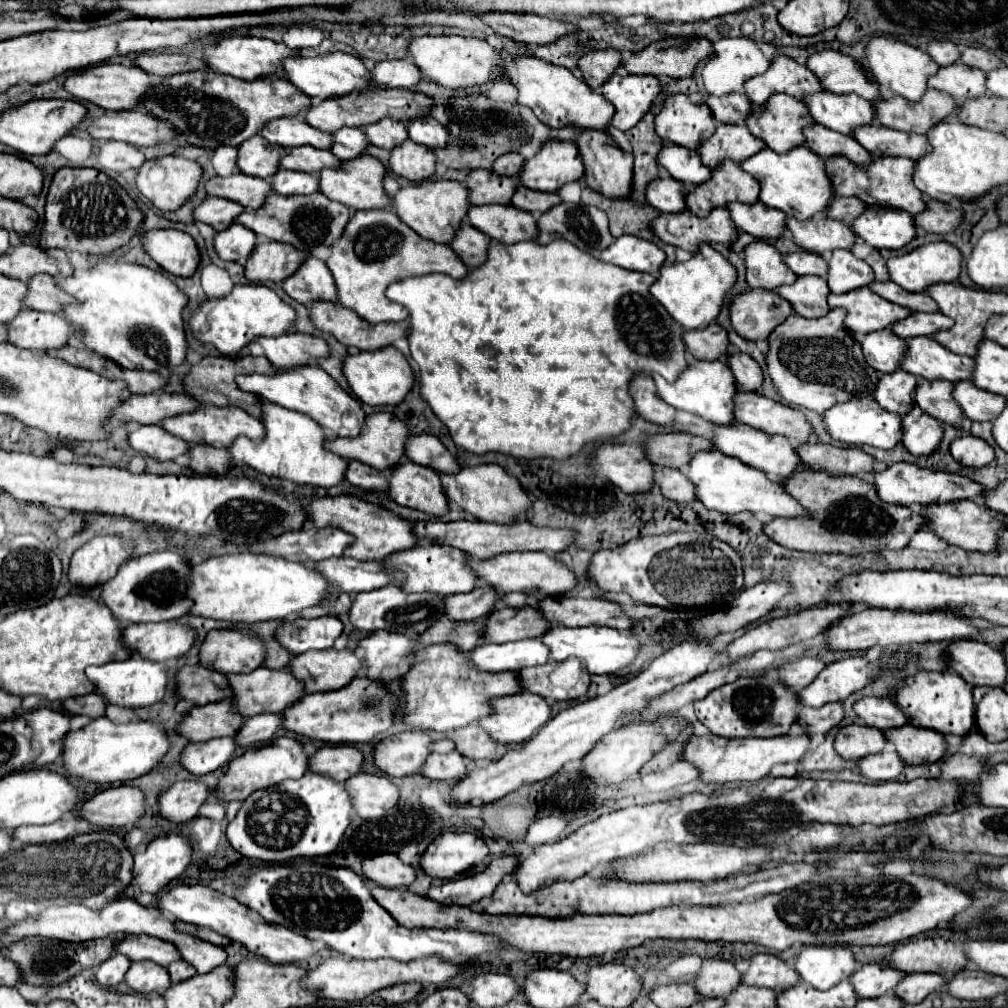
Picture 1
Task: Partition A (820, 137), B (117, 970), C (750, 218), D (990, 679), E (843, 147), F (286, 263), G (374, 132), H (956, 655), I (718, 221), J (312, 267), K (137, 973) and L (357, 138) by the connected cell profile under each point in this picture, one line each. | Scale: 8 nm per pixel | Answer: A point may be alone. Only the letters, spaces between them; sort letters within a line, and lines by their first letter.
A E
B
C
D H
F
G
I
J
K
L

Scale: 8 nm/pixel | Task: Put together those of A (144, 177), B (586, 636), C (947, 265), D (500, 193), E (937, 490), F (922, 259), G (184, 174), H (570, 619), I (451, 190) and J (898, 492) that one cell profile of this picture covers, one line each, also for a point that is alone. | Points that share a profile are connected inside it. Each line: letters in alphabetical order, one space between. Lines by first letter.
A G
B
C F
D
E J
H
I

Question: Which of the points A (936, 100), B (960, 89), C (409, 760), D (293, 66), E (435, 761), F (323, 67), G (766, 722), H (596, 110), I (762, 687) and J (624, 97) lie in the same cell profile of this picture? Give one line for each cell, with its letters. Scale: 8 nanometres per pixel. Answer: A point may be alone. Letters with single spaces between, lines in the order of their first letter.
A
B
C
D F
E
G I
H
J

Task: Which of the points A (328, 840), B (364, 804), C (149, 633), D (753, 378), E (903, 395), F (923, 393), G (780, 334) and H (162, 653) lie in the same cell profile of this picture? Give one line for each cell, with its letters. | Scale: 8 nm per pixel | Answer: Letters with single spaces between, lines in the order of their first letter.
A
B
C H
D
E
F
G

